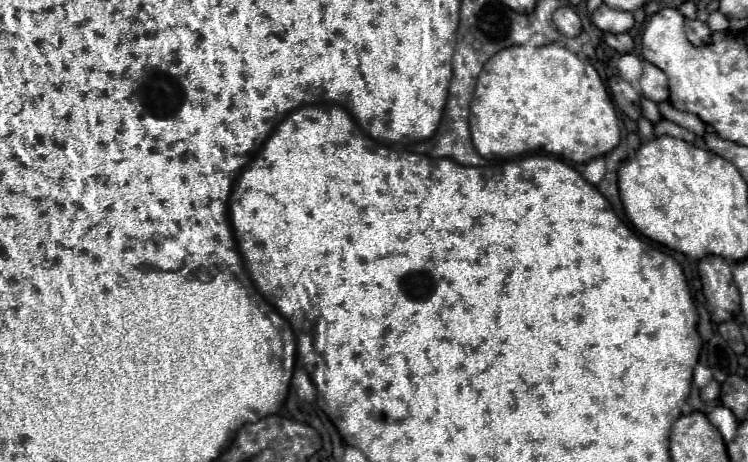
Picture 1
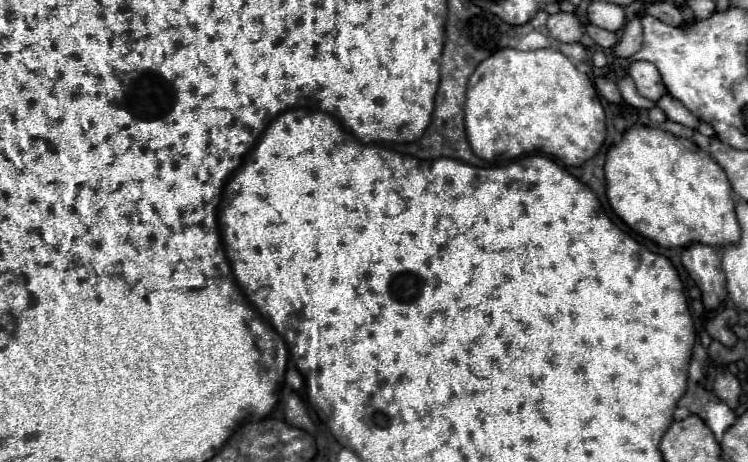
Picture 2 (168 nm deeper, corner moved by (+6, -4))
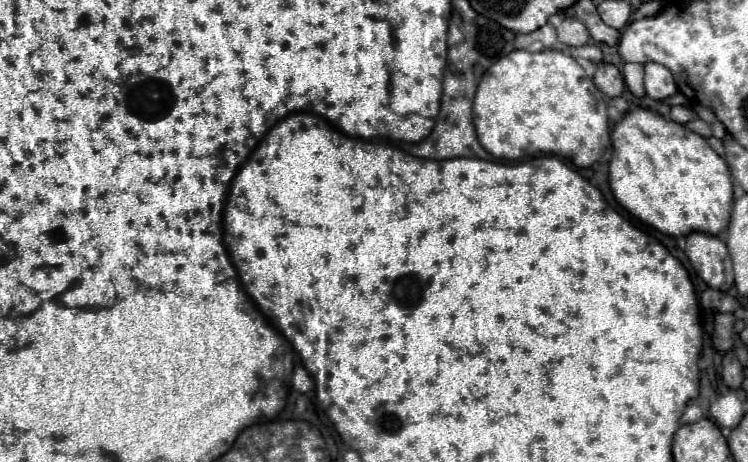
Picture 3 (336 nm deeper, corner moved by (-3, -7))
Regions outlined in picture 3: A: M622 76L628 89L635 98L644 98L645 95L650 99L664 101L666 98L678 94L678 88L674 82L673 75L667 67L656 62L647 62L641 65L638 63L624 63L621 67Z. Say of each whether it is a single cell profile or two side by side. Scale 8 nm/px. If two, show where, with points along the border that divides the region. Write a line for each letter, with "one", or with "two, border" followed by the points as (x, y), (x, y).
A: two, border (644, 65), (643, 86), (646, 94)

